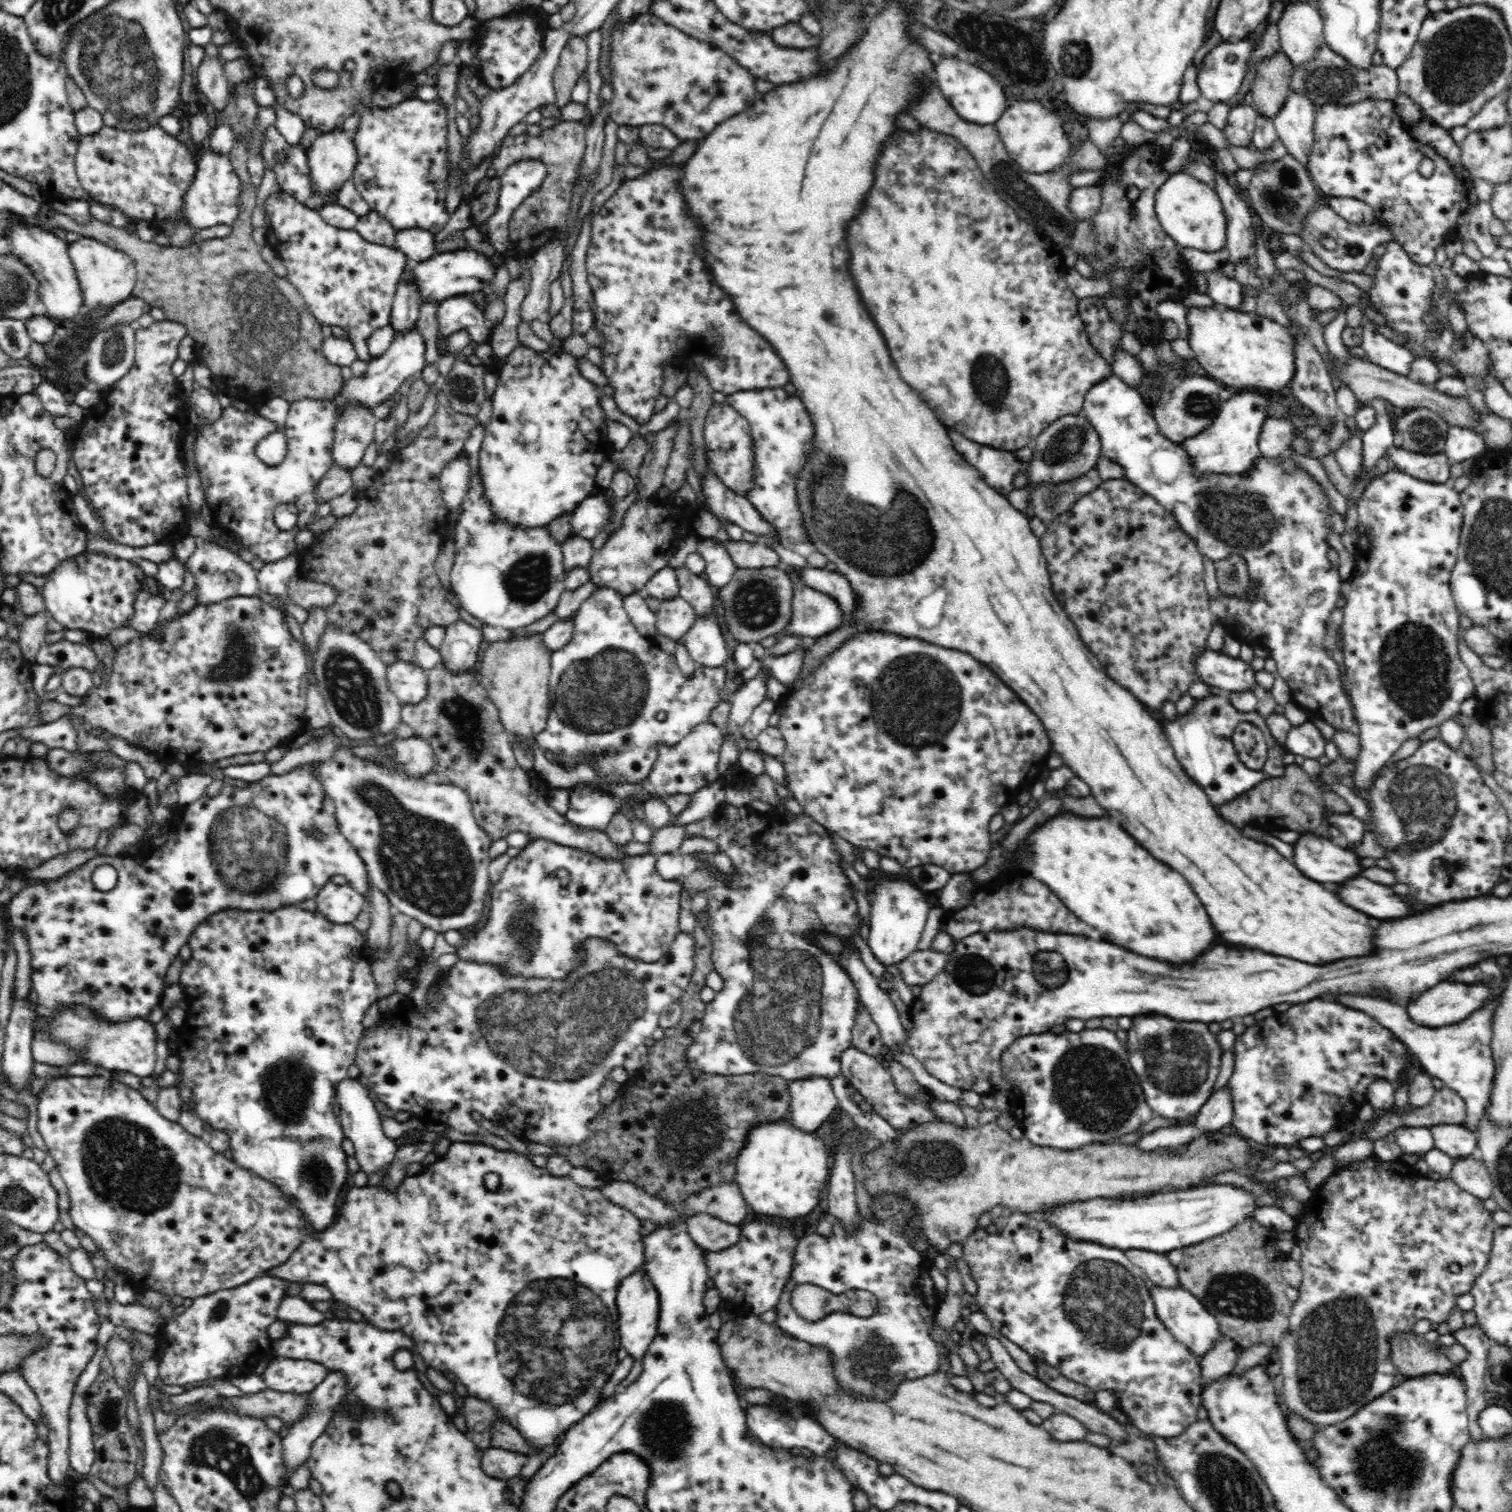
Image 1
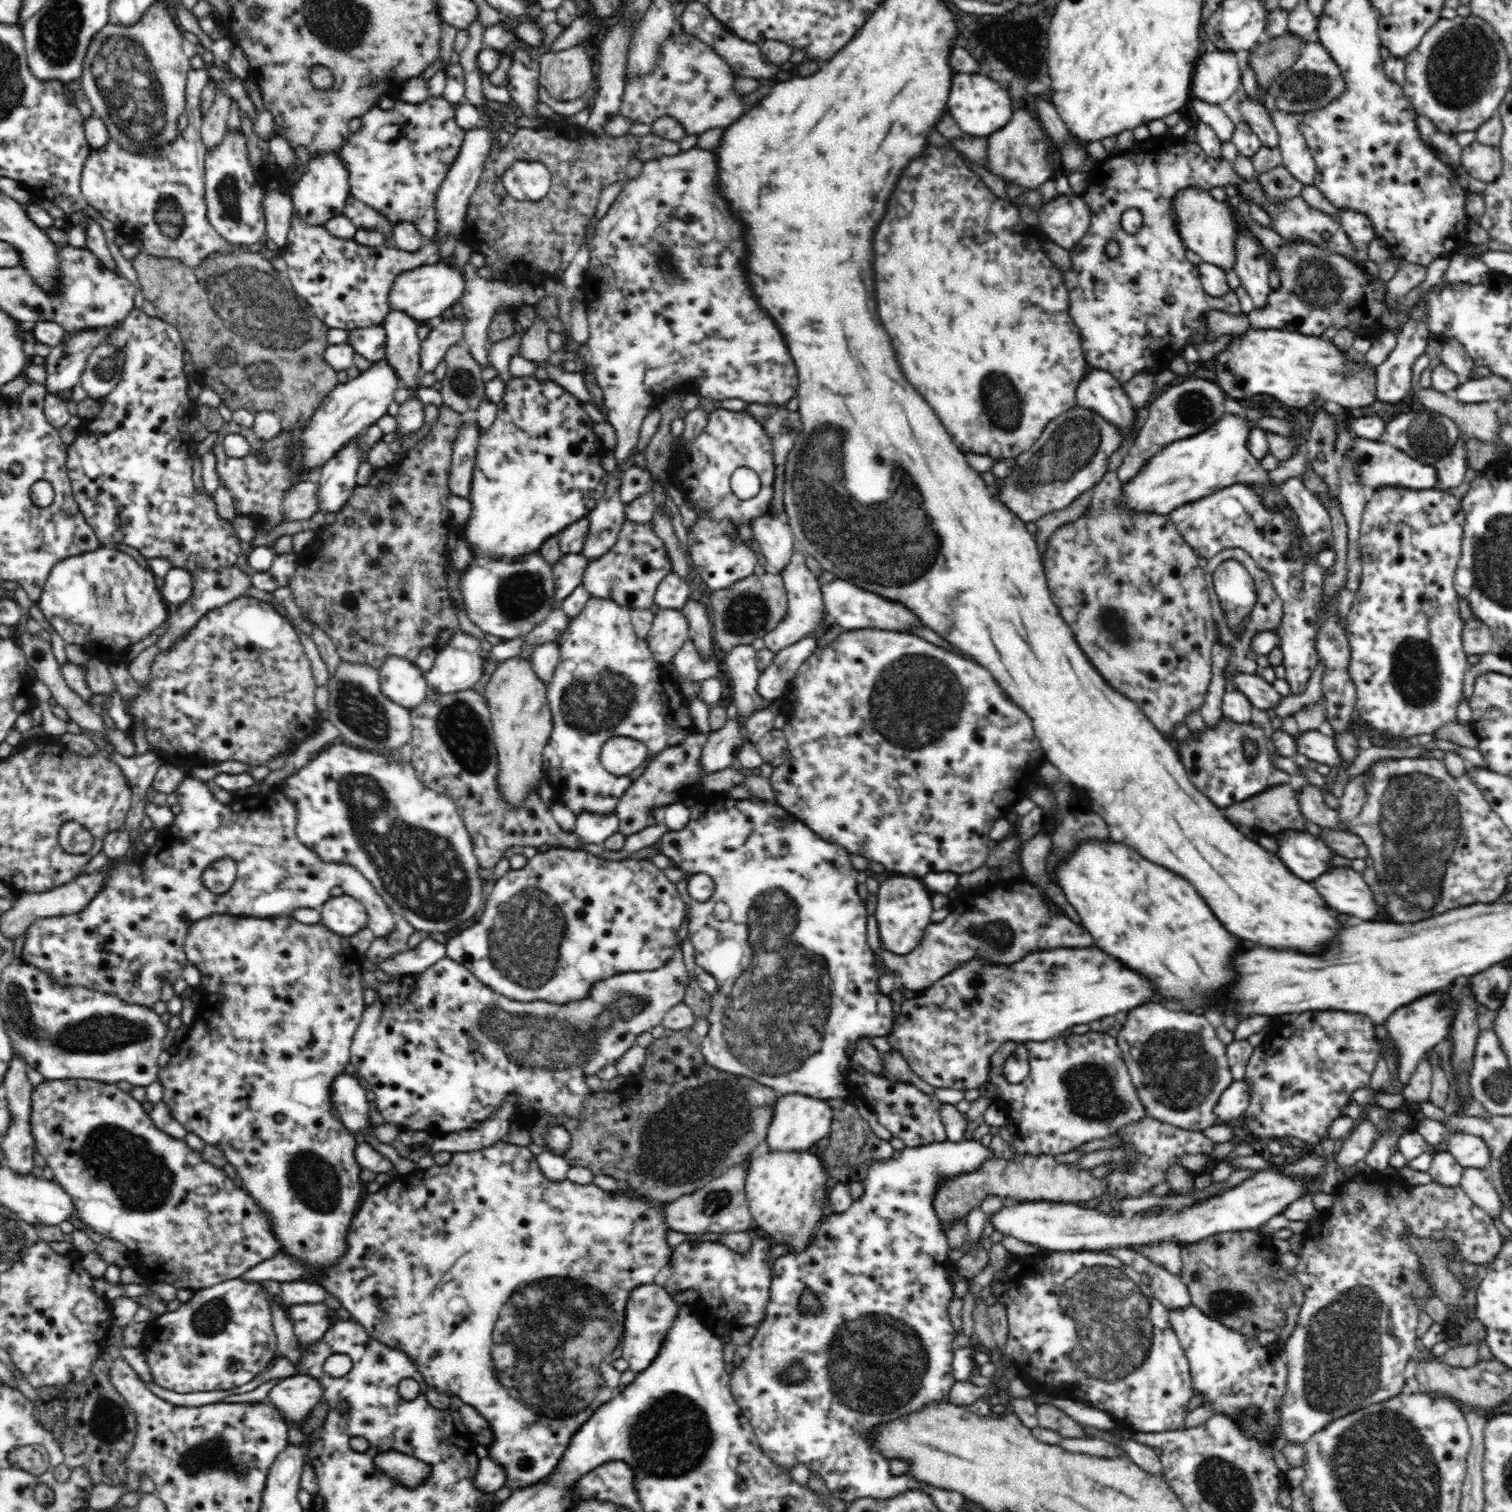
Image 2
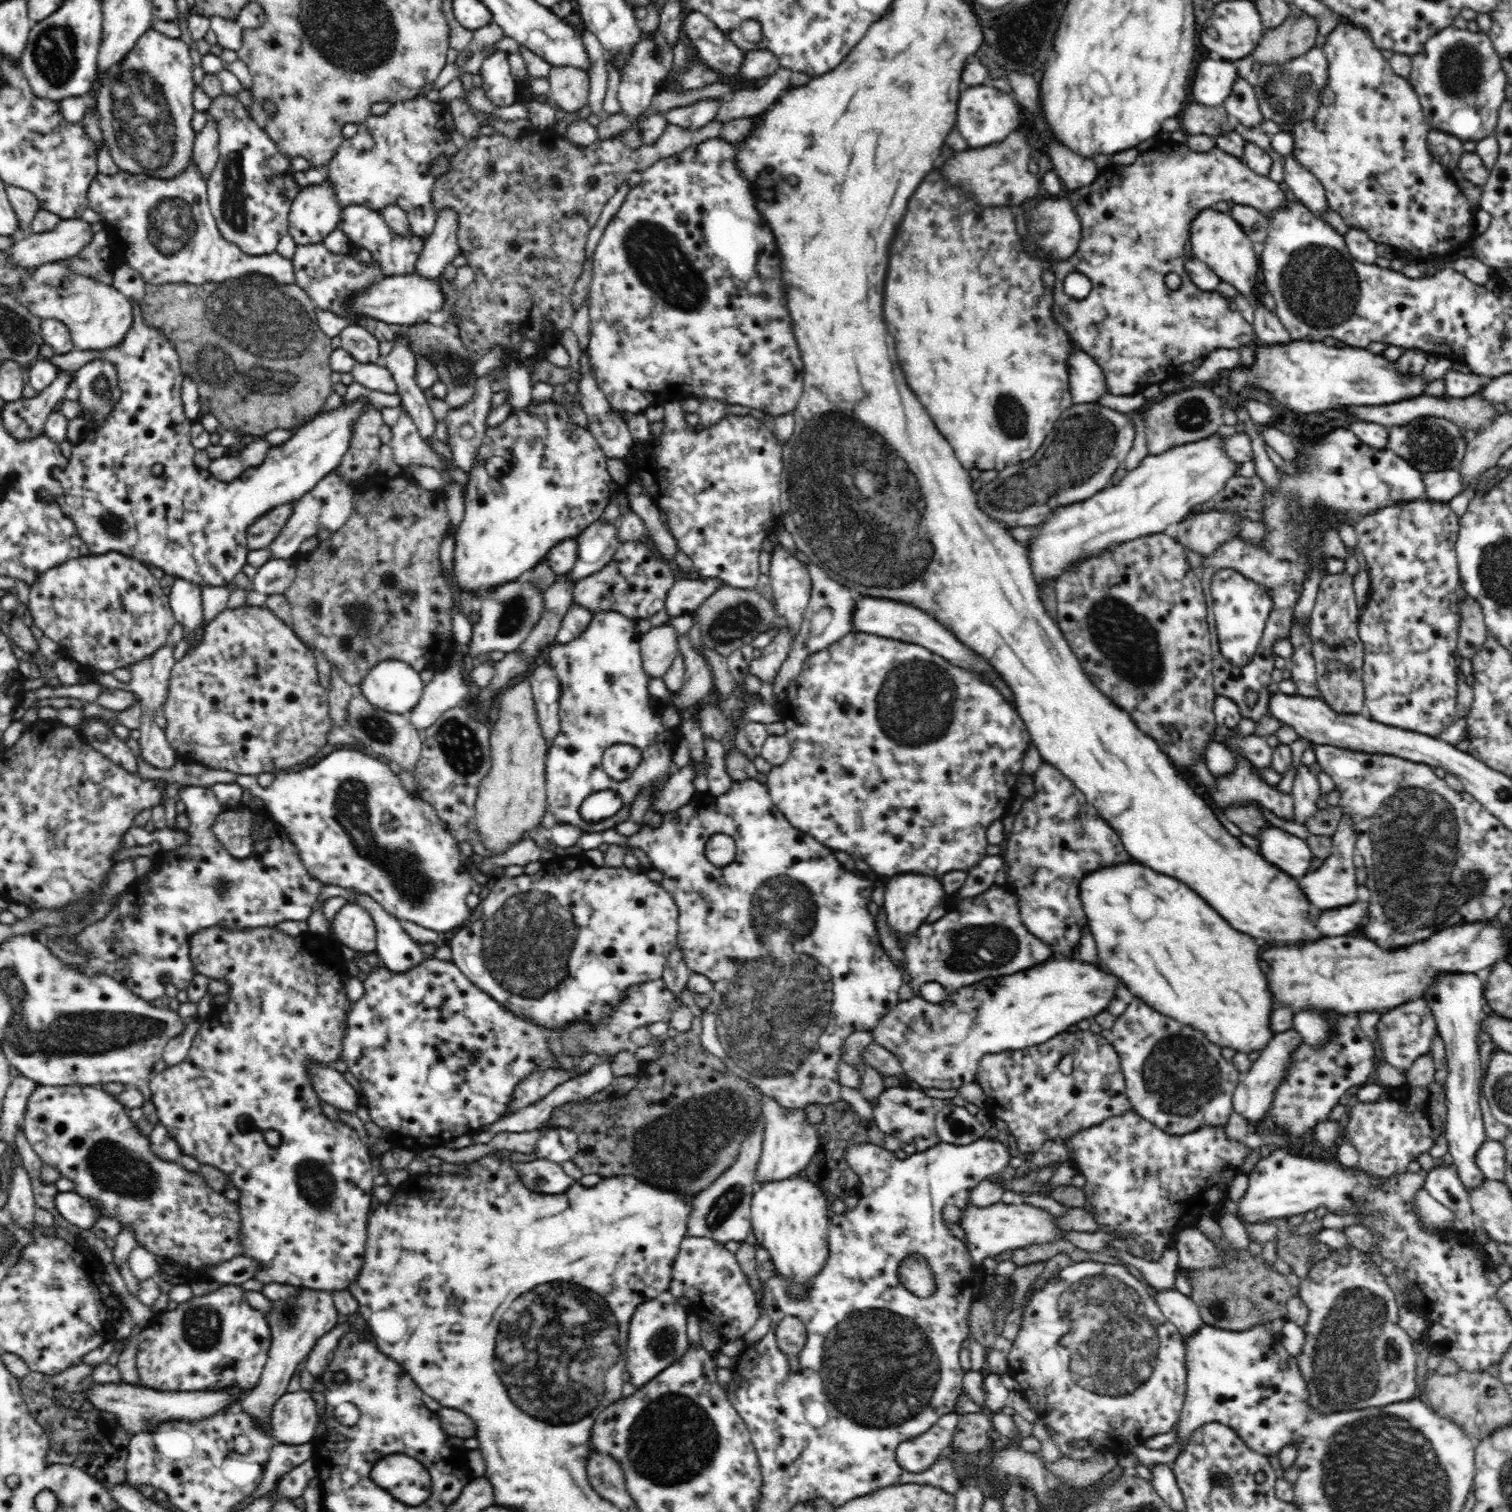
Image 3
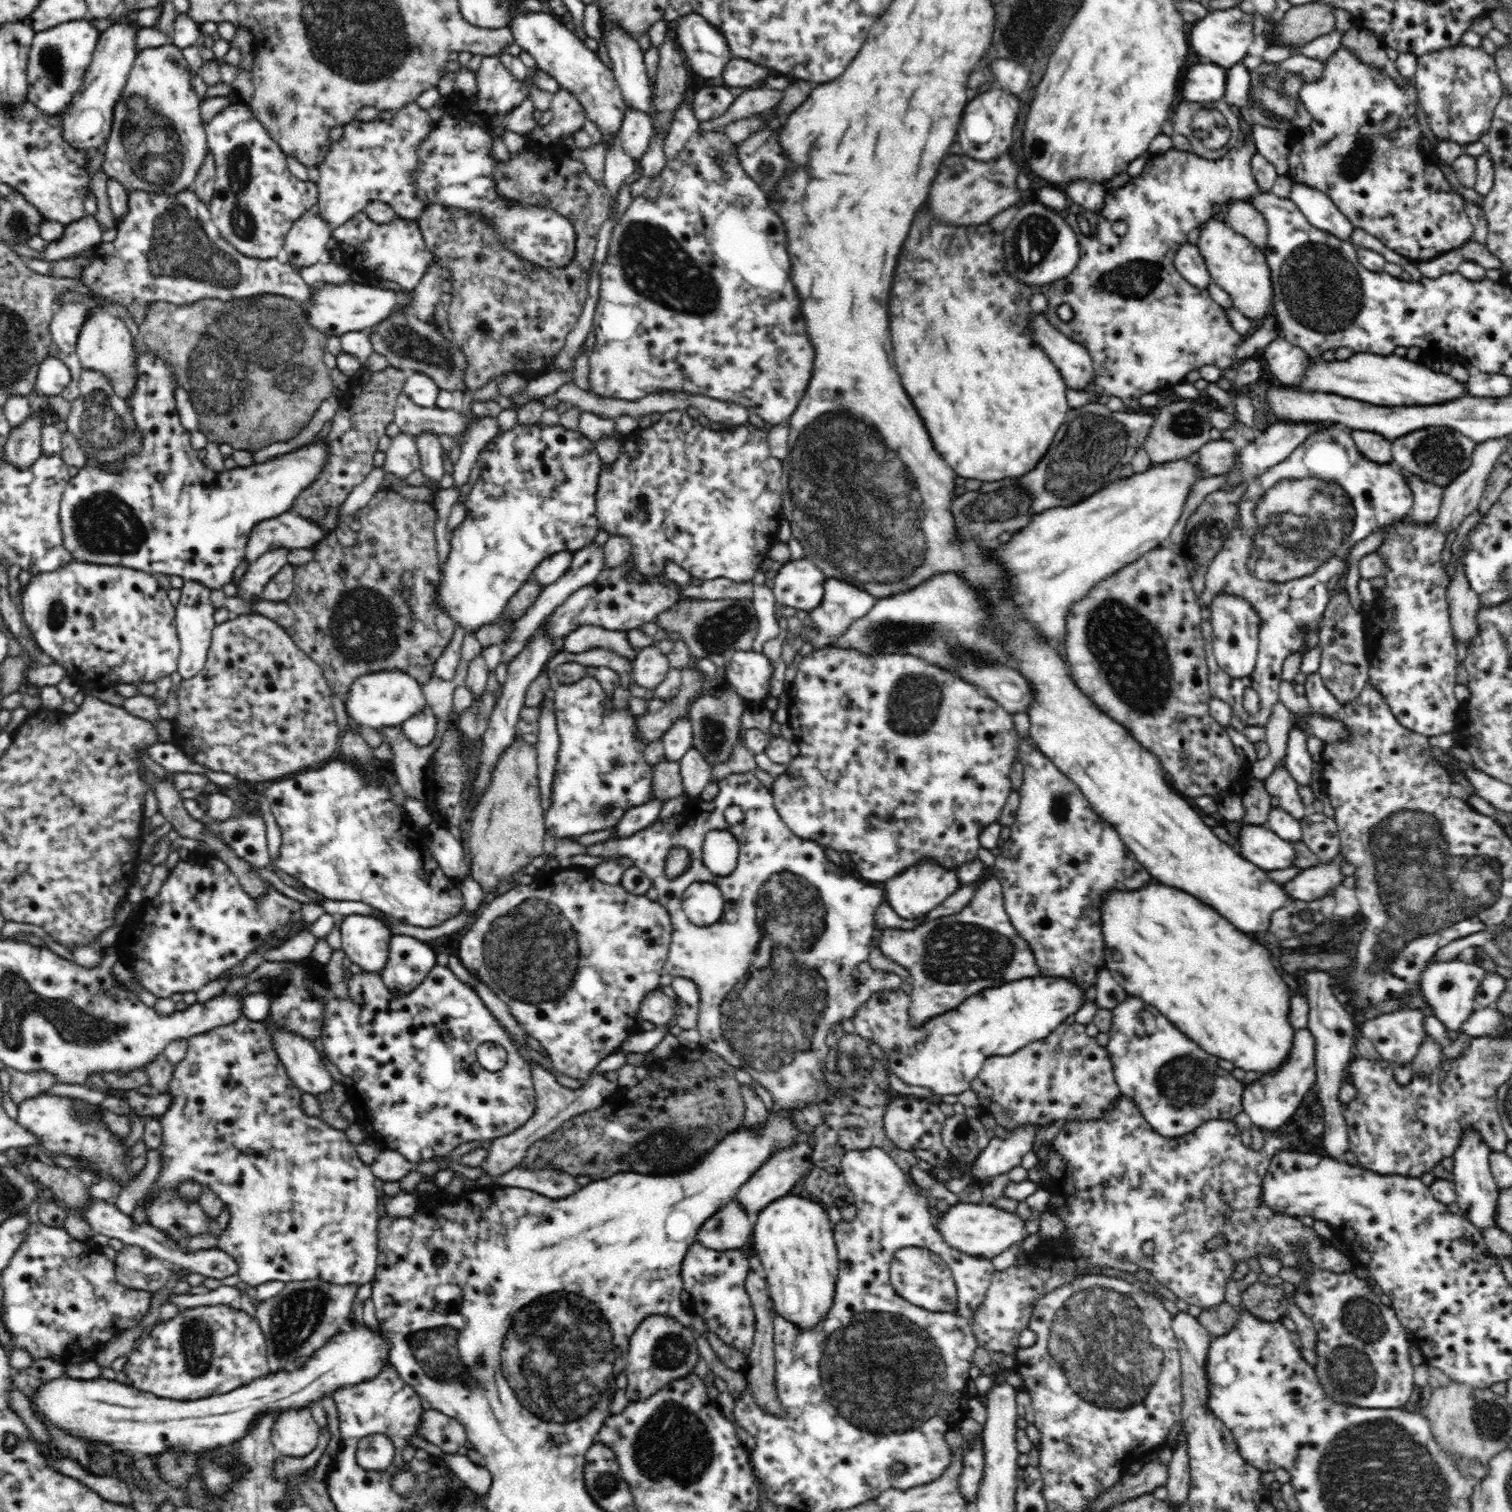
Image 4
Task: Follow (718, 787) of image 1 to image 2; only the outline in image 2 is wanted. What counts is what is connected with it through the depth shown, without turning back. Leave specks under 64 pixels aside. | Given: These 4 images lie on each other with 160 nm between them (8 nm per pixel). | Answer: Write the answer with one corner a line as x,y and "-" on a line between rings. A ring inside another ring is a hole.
663,822
651,824
649,827
628,835
622,850
606,850
599,857
610,861
626,859
630,854
638,852
638,850
642,850
642,848
646,848
646,846
652,846
652,844
657,843
659,838
666,831
668,831
668,828
664,826

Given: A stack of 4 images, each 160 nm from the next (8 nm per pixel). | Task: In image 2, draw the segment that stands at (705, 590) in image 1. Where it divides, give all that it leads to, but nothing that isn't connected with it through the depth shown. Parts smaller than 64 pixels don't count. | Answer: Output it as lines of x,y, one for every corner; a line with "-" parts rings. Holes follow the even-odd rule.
688,600
682,608
689,627
688,639
692,641
698,653
708,661
712,652
712,623
711,616
702,601

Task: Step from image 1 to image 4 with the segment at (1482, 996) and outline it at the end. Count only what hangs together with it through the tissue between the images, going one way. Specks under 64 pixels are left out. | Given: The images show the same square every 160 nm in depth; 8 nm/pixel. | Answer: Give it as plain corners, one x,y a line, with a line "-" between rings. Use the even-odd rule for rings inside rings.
1394,1010
1390,1014
1382,1013
1382,1016
1364,1022
1362,1034
1372,1042
1384,1060
1400,1065
1410,1064
1422,1041
1427,1037
1424,1028
1425,1018
1426,1014
1421,1010

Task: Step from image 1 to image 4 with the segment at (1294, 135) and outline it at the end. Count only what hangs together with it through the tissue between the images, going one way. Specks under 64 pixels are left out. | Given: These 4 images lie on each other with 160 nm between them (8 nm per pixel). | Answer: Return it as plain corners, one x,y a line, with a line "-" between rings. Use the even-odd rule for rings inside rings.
1293,182
1289,199
1304,214
1310,225
1346,242
1351,240
1355,227
1324,192

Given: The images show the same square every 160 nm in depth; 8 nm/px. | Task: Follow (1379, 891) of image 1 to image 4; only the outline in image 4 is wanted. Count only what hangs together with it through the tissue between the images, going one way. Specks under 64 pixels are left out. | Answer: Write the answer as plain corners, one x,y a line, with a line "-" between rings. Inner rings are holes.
1338,852
1338,856
1330,862
1302,869
1292,880
1284,884
1284,890
1288,890
1288,896
1304,902
1334,893
1334,889
1346,878
1340,872
1344,862
1345,858

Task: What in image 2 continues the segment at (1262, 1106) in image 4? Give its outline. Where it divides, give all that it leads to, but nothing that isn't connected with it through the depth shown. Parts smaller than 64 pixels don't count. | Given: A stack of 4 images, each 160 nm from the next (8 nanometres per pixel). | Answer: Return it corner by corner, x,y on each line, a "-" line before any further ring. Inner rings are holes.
1232,1081
1230,1085
1226,1087
1226,1090
1218,1098
1218,1105
1214,1108
1215,1114
1219,1117
1220,1124
1226,1124
1232,1119
1240,1118
1245,1114
1248,1109
1248,1102
1250,1102
1250,1085
1246,1081

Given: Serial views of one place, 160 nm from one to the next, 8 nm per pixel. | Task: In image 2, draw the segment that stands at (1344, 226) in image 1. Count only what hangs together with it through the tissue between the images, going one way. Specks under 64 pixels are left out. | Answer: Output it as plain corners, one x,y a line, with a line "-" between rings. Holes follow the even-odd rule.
1164,134
1161,136
1150,136
1147,139
1141,141
1135,141
1134,146
1129,149
1129,151
1124,152
1123,154
1117,156
1110,156
1106,160
1096,163
1094,168
1090,170
1088,182
1086,182
1086,190
1084,190
1084,202
1088,207
1088,211
1090,211
1090,227
1086,234
1081,238
1080,241
1074,244
1074,246
1069,250
1070,262
1072,262
1072,268
1068,271
1063,272
1064,279
1064,287
1068,290
1069,295
1069,315
1072,317
1074,324
1078,327
1080,333
1081,347
1084,351
1085,359
1087,363
1092,366
1092,368
1097,368
1100,370
1108,371
1118,382
1124,386
1132,376
1136,376
1138,372
1146,372
1152,373
1153,375
1160,374
1160,372
1164,372
1164,370
1168,370
1170,366
1170,361
1175,356
1181,356
1182,352
1184,352
1184,348
1186,346
1194,345
1196,342
1202,342
1204,338
1206,338
1206,318
1204,317
1204,312
1208,312
1208,310
1222,310
1222,312
1226,312
1226,314
1240,314
1241,306
1239,303
1238,296
1235,294
1233,290
1230,290
1228,294
1224,294
1222,298
1214,298
1209,296
1202,287
1199,279
1199,270
1196,264
1191,263
1189,260
1186,260
1185,252
1187,250
1186,245
1183,244
1182,238
1180,238
1177,230
1177,218
1175,218
1175,212
1173,212
1172,200
1176,198
1177,193
1184,189
1201,189
1204,191
1211,191
1213,188
1222,188
1225,189
1226,186
1231,186
1237,189
1237,193
1243,198
1244,201
1255,202
1258,206
1261,206
1270,218
1272,219
1272,229
1276,231
1282,238
1288,241
1310,241
1314,245
1318,245
1332,253
1338,253
1342,255
1342,257
1346,257
1356,265
1360,265
1364,272
1372,275
1373,277
1378,276
1379,274
1379,265
1372,262
1357,262
1357,258
1353,249
1353,244
1351,240
1348,238
1348,235
1342,229
1341,223
1339,221
1334,220
1332,217
1328,216
1328,214
1324,214
1320,212
1320,210
1316,210
1316,208
1310,207
1302,197
1294,197
1289,198
1283,201
1278,201
1277,203
1272,203
1272,201
1268,201
1267,195
1264,193
1263,186
1259,184
1259,182
1255,179
1252,182
1247,182
1238,176
1236,172
1233,170
1233,166
1228,162
1228,160
1217,160
1216,158
1211,158
1207,156
1204,151
1202,151
1195,143
1191,143
1185,140
1184,137
1178,137
1173,134
-
1136,209
1140,211
1140,215
1142,215
1142,228
1135,232
1134,234
1128,234
1121,228
1121,219
1122,214
1126,212
1126,210
-
1324,232
1330,233
1330,239
1324,240
1322,234
-
1108,242
1118,243
1120,247
1120,251
1118,252
1118,257
1112,259
1106,255
1106,244

